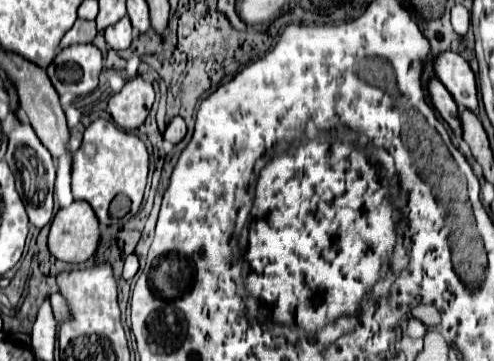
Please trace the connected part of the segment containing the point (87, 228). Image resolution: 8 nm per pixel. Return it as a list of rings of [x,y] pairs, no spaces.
[[[86,202],[62,208],[50,228],[48,248],[62,262],[86,262],[98,248],[100,228],[94,210]]]

